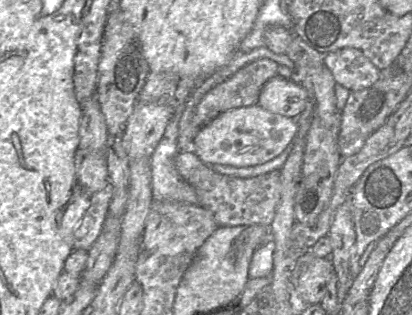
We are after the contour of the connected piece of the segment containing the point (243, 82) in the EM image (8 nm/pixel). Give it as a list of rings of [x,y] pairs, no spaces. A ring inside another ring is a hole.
[[[262,58],[240,68],[233,75],[209,90],[196,107],[194,126],[199,129],[230,109],[258,104],[263,85],[278,75],[278,64],[271,59]]]

